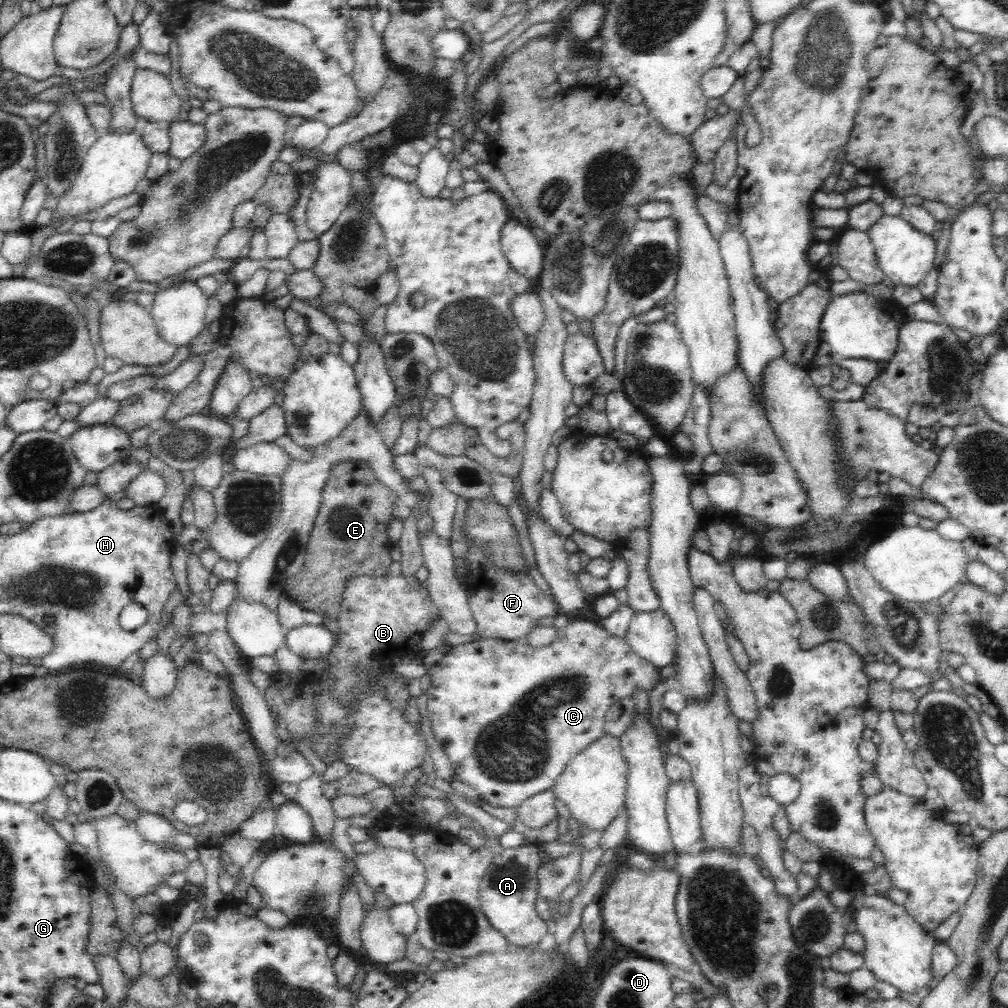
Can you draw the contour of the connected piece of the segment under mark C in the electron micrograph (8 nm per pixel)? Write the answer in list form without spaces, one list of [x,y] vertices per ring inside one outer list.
[[[577,618],[567,619],[568,626],[557,631],[556,638],[548,646],[532,646],[526,639],[474,639],[473,641],[449,646],[448,652],[430,669],[431,687],[426,691],[426,715],[430,717],[431,729],[436,742],[454,763],[455,778],[463,784],[471,786],[478,797],[490,807],[514,808],[520,807],[528,797],[540,791],[551,788],[557,778],[566,770],[567,764],[590,742],[600,738],[605,733],[605,717],[607,710],[620,698],[632,697],[636,692],[643,690],[650,692],[660,680],[660,670],[650,662],[640,659],[628,646],[625,637],[616,636],[608,632],[597,619]]]

